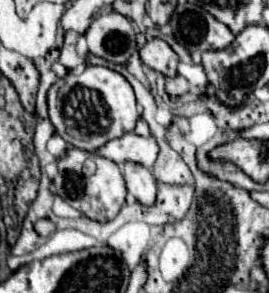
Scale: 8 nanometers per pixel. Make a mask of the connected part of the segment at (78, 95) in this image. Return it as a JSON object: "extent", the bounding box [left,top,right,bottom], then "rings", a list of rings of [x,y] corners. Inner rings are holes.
{"extent":[48,66,140,152],"rings":[[[86,66],[84,72],[68,72],[50,88],[48,108],[56,132],[68,144],[86,152],[94,152],[108,140],[132,132],[140,118],[136,110],[134,90],[122,74],[106,66]]]}

